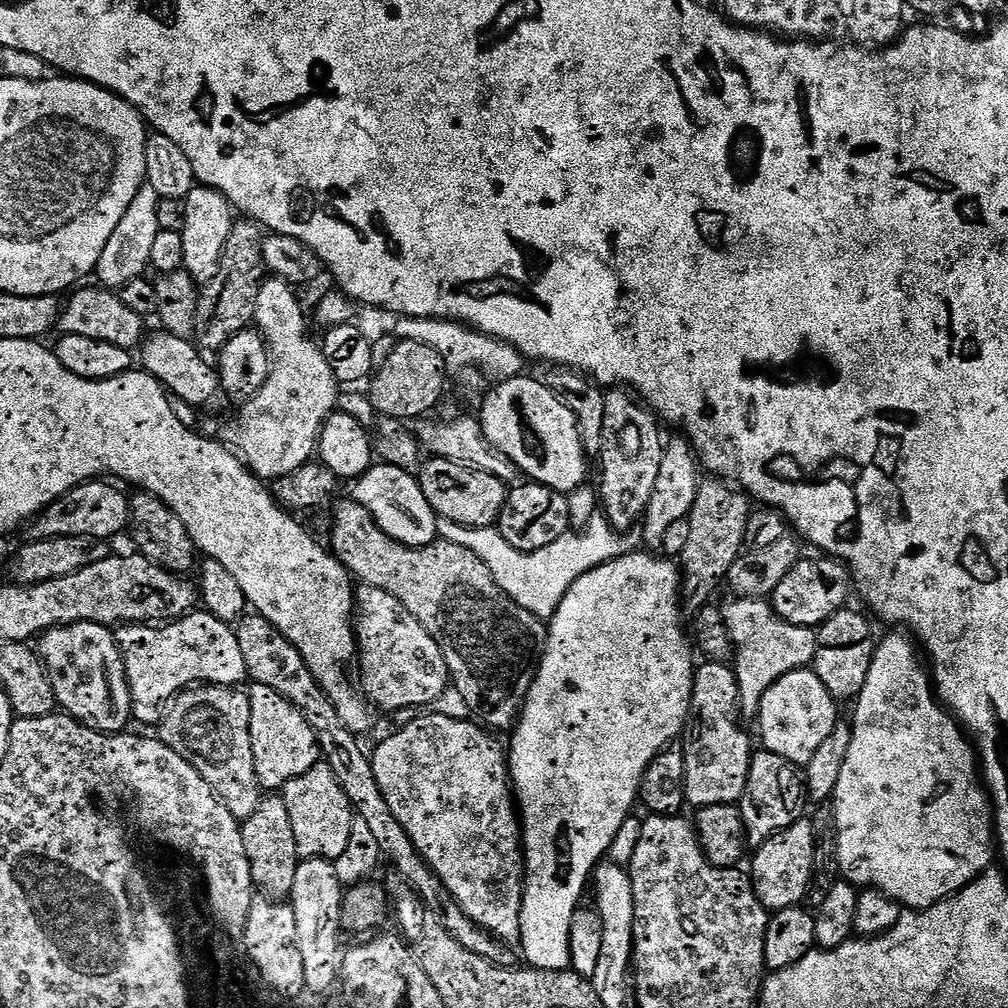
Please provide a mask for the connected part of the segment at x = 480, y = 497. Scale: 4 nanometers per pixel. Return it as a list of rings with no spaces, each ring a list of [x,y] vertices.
[[[432,456],[418,472],[418,479],[426,501],[441,520],[458,522],[467,528],[491,528],[499,521],[504,503],[508,501],[509,485],[494,478],[494,474],[467,468],[453,460]]]

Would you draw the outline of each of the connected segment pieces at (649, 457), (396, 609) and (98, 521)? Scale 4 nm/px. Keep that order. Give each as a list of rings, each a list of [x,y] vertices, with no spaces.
[[[620,386],[605,391],[598,453],[600,459],[598,500],[603,513],[617,532],[627,533],[643,521],[666,445],[665,437],[660,437],[659,427],[661,428],[661,425],[658,423],[656,413],[637,399],[631,391]]]
[[[361,587],[356,592],[356,606],[359,687],[368,703],[384,712],[400,712],[403,708],[424,710],[435,705],[437,698],[450,688],[446,658],[438,642],[430,638],[422,622],[418,622],[410,610],[386,590]]]
[[[97,478],[89,483],[80,484],[68,493],[45,508],[39,516],[31,521],[31,539],[46,540],[58,539],[62,536],[88,535],[96,539],[111,541],[111,536],[116,536],[120,531],[129,527],[129,497],[123,496],[115,483],[105,482]]]

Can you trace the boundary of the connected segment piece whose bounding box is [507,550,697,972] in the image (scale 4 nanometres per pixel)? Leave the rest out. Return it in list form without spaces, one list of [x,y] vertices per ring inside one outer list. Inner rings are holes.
[[[633,550],[626,556],[616,560],[607,560],[594,570],[582,574],[578,582],[570,588],[566,598],[558,606],[558,610],[550,621],[550,639],[543,657],[536,670],[528,696],[524,699],[524,710],[520,713],[519,721],[511,733],[512,748],[507,749],[508,770],[512,777],[514,799],[518,805],[518,815],[522,825],[522,843],[524,845],[524,897],[520,911],[519,947],[524,947],[524,956],[533,968],[550,970],[551,972],[565,971],[571,965],[571,919],[577,908],[581,907],[580,895],[584,887],[589,887],[590,877],[595,873],[597,864],[609,855],[609,848],[618,834],[619,827],[633,815],[632,807],[637,807],[640,795],[640,783],[644,772],[650,766],[652,759],[663,750],[667,744],[673,743],[676,736],[685,731],[692,711],[692,683],[696,677],[697,665],[692,664],[694,648],[690,636],[684,633],[684,624],[680,621],[682,613],[682,572],[671,559],[660,554],[649,554],[644,550]]]

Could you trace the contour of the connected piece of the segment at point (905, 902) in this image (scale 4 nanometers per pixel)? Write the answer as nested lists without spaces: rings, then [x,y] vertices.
[[[900,630],[889,632],[892,633],[885,640],[883,637],[876,645],[876,653],[870,662],[870,674],[866,674],[866,686],[862,686],[860,695],[856,697],[854,701],[856,713],[850,717],[852,741],[850,750],[846,753],[846,762],[842,762],[842,775],[838,778],[834,797],[834,805],[836,804],[836,816],[834,815],[836,862],[839,875],[847,883],[859,886],[861,889],[878,888],[890,898],[894,898],[905,909],[923,910],[947,900],[955,892],[961,892],[971,880],[978,879],[993,863],[994,820],[990,815],[990,793],[982,779],[981,769],[978,767],[978,752],[973,741],[966,735],[965,729],[958,723],[955,715],[934,695],[934,681],[913,637]]]

